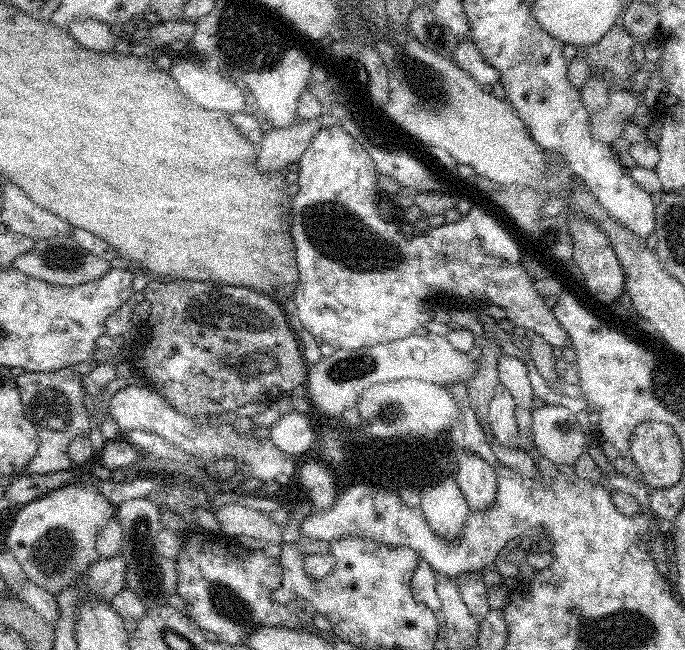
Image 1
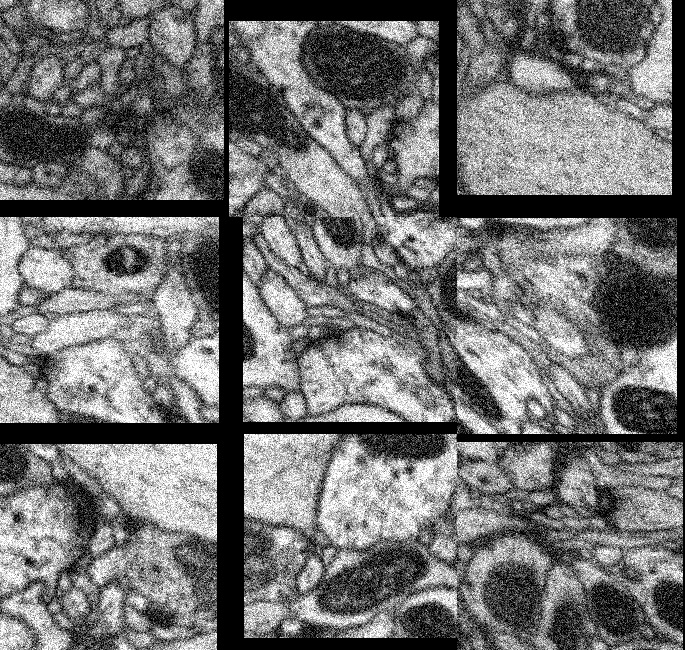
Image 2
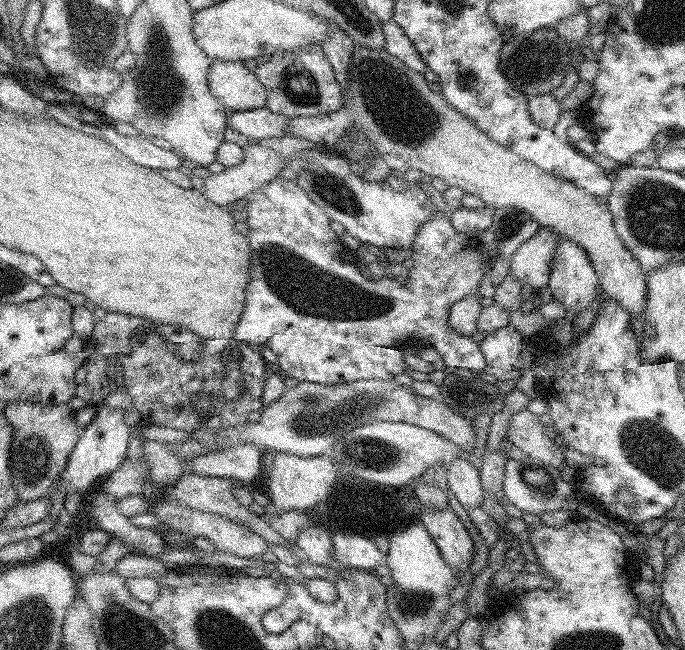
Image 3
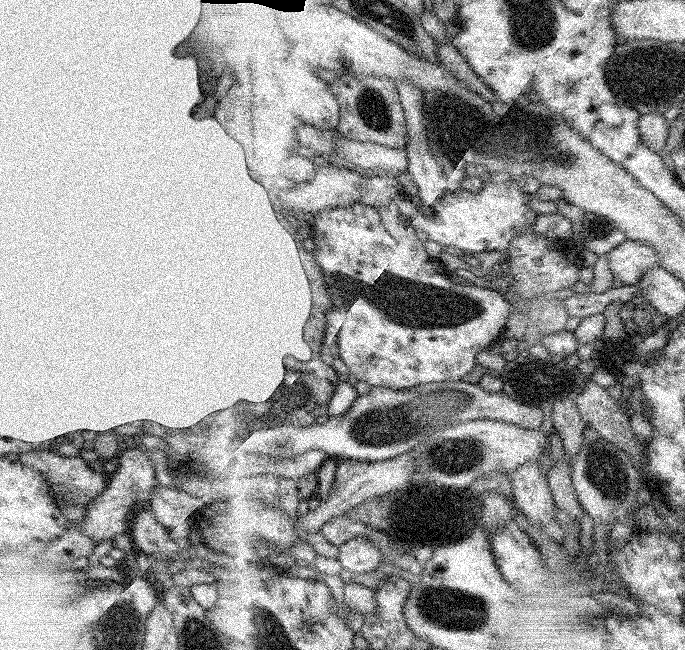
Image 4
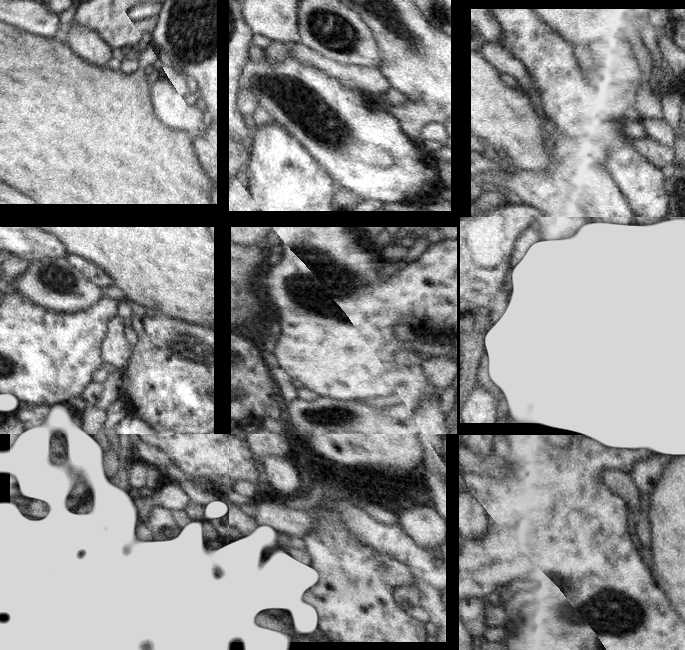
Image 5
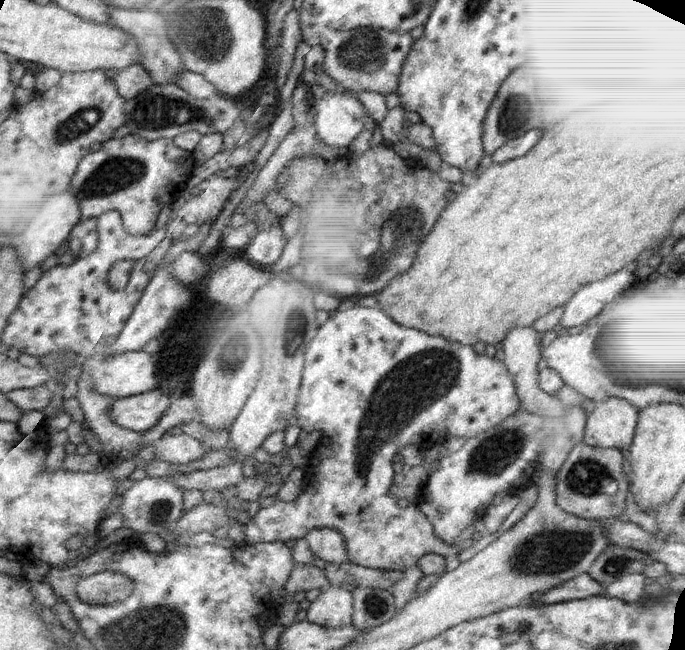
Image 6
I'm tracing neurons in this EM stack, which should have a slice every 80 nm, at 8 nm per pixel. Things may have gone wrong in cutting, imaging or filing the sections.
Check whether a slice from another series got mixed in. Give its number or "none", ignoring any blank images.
none

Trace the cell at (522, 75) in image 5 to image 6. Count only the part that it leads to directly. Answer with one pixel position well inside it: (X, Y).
(582, 586)

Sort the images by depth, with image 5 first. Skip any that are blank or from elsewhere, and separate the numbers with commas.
5, 1, 6, 3, 4, 2

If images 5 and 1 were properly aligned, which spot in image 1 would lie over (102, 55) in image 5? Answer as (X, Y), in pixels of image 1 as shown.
(104, 34)

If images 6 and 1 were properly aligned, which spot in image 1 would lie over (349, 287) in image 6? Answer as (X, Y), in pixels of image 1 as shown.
(290, 337)

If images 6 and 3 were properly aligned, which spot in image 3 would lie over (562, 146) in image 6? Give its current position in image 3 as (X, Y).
(12, 229)

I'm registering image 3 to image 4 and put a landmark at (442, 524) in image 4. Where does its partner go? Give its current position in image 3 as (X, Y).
(392, 521)

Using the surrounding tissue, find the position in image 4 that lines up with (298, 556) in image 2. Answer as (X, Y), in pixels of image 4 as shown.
(327, 385)

